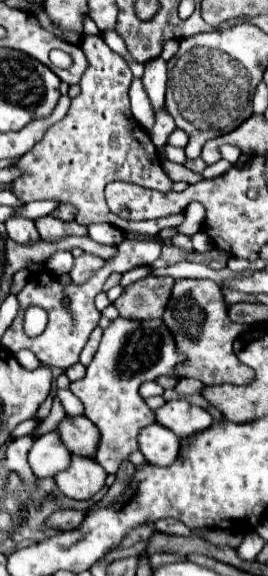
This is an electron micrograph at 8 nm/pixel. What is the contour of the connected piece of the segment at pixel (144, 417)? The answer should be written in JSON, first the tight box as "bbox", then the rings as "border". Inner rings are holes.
{"bbox":[70,318,186,474],"border":[[[116,318],[102,336],[100,348],[86,368],[86,376],[70,384],[74,396],[84,404],[84,416],[90,418],[98,430],[100,440],[96,446],[96,462],[108,472],[116,474],[118,464],[128,458],[130,452],[138,450],[138,432],[156,422],[154,412],[138,394],[142,382],[156,380],[158,376],[172,376],[176,366],[184,364],[186,356],[176,348],[174,336],[162,320],[126,320]]]}

